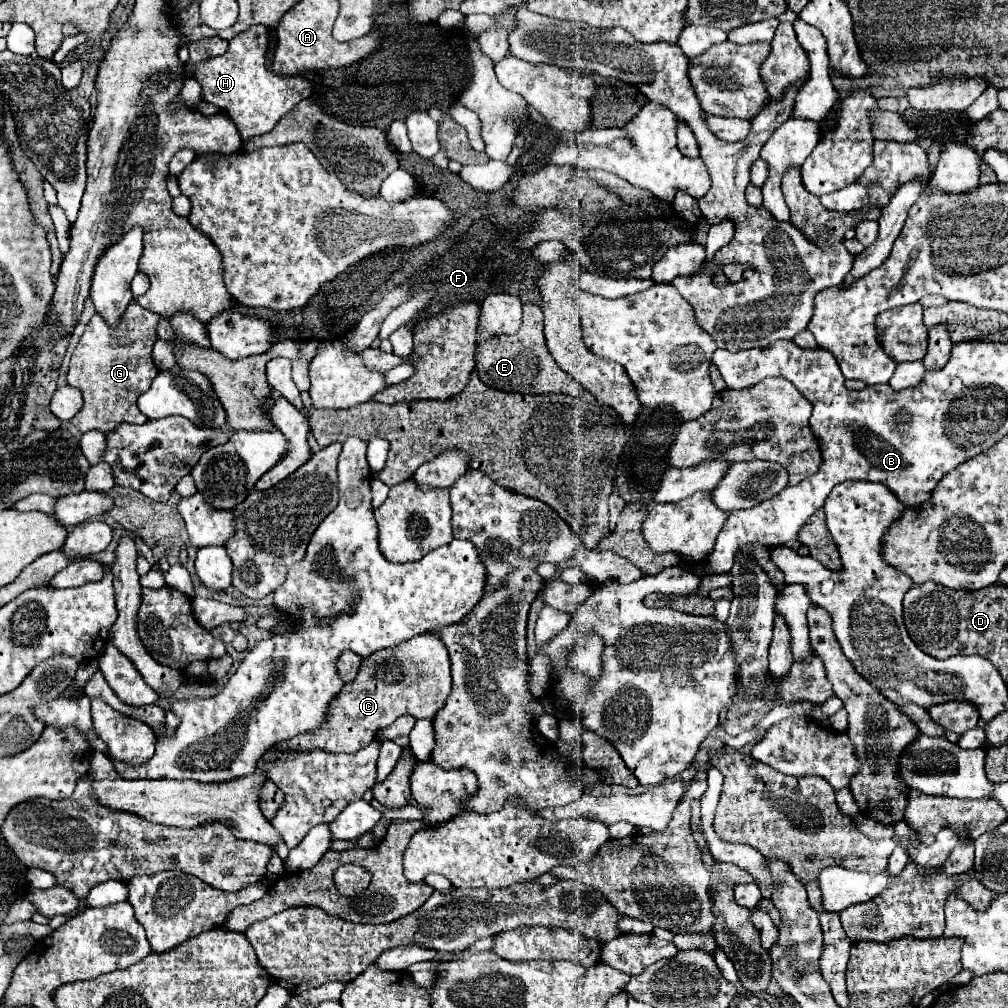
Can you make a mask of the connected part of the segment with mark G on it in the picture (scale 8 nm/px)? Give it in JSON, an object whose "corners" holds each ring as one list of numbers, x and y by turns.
{"corners":[[135,302,127,308,119,328,109,328,103,320,99,320,99,314,91,318,81,342,73,352,71,368,67,374,67,382,81,388,85,396,85,406,71,420,71,424,79,432,99,430,103,434,111,434,111,430,115,430,123,422,147,422,147,416,143,416,137,408,137,398,149,388,151,380,159,372,151,358,151,350,157,340,159,320,159,314,143,310]]}

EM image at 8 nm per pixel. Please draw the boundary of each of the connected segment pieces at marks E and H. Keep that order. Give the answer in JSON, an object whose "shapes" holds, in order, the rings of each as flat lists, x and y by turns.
{"shapes":[[[523,306,523,326,513,336,497,336,477,346,475,350,475,370,483,384,503,390,503,392,521,392,521,394,549,394,549,392,565,392,575,398,585,398,593,402,595,398,563,372,545,346,543,336,543,312,539,306]],[[251,26,249,30,237,34,231,42,229,42,229,50,223,56,215,56,209,60,203,60,199,64,195,64,193,68,193,78,201,84,201,98,209,104,215,104,219,108,223,108,231,120,235,122,239,134,243,140,249,140,253,136,261,136,271,132,277,122,293,108,297,106,301,100,305,100,307,96,311,96,313,92,313,84,307,78,287,78,287,76,277,76,271,74,265,66,265,56,267,56,267,48,269,48,269,32,265,26]]]}

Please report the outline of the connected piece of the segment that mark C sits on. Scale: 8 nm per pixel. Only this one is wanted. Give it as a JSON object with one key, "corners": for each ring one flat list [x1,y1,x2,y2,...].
{"corners":[[421,634,421,636,415,636,415,638,399,644,397,648,379,650,379,652,371,654,369,658,365,658,355,682,345,684,341,694,333,698,331,712,329,712,323,728,319,728,319,732,301,734,301,736,295,736,291,740,285,740,283,744,279,744,279,748,283,748,283,750,315,750,315,748,321,748,325,752,353,754,353,752,365,748,375,738,375,734,379,730,387,728,391,722,395,722,403,714,433,720,435,714,447,702,449,694,451,694,451,660,449,660,447,648,439,636]]}

